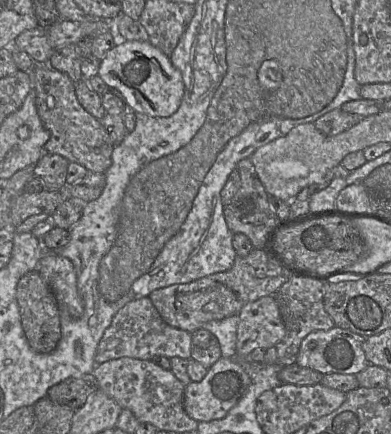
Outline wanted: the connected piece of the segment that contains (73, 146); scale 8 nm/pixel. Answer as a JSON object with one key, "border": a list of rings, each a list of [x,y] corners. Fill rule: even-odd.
{"border":[[[35,64],[30,73],[38,115],[43,126],[50,132],[44,153],[59,154],[69,162],[83,165],[90,172],[105,173],[111,165],[115,145],[101,121],[79,103],[75,83],[65,73],[48,65]]]}

